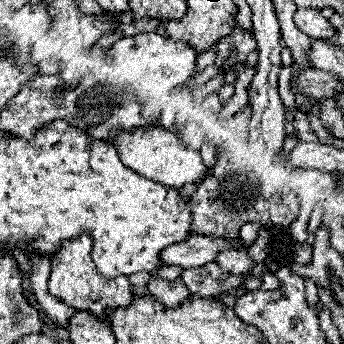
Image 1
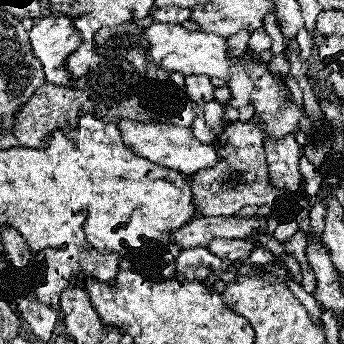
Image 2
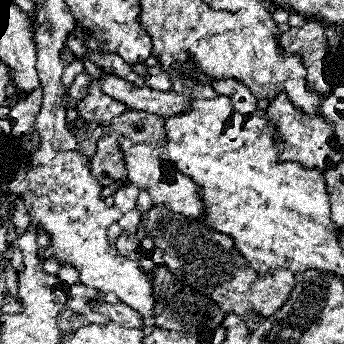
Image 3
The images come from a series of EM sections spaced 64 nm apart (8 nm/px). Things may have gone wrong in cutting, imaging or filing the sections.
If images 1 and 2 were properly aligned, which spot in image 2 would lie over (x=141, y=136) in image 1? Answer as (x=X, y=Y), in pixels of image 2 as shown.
(x=141, y=116)

